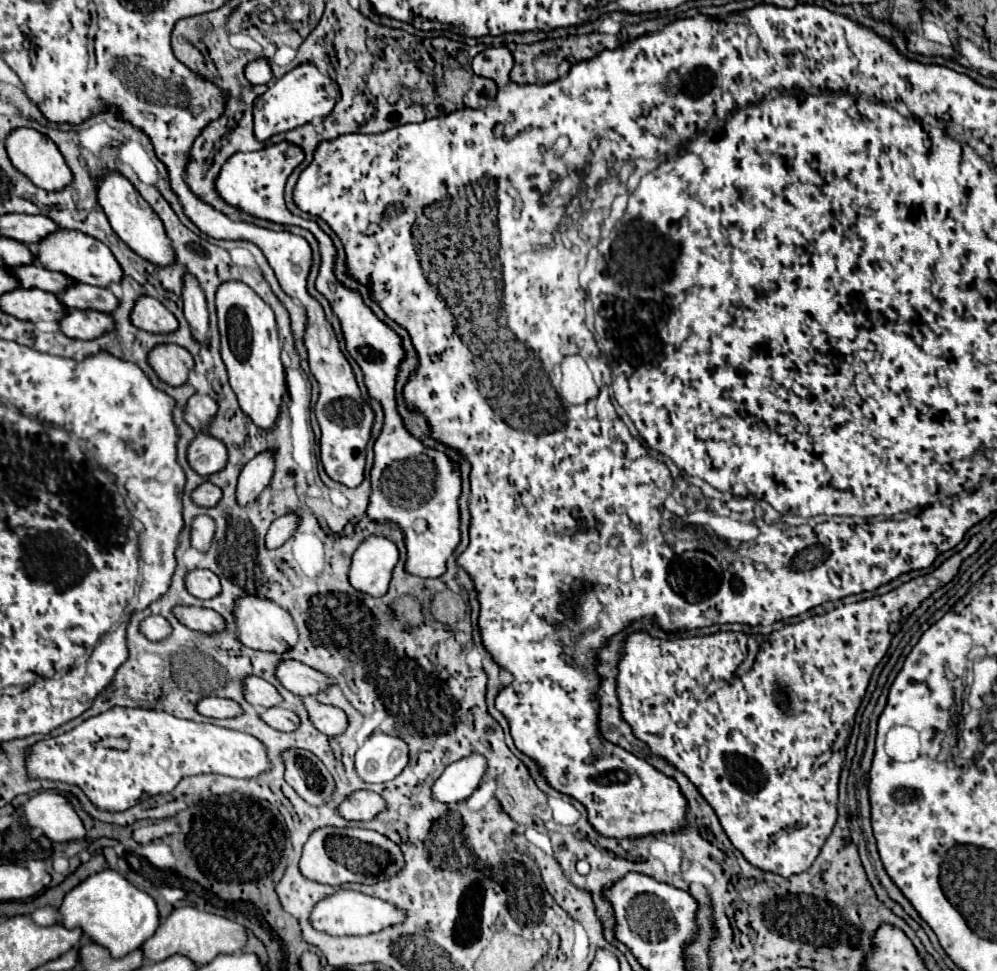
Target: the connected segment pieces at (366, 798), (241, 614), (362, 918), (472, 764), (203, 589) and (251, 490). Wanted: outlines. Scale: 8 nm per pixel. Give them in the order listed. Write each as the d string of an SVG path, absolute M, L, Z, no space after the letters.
M360 790L352 792L348 798L342 800L338 806L338 814L344 820L368 820L374 818L384 808L384 800L376 792Z
M252 594L238 596L234 602L232 614L236 620L238 640L248 648L282 654L284 650L288 650L288 646L296 644L296 626L292 626L290 614L268 598L260 598L260 596L252 596Z
M336 890L334 894L322 898L320 902L316 902L316 906L310 912L310 924L314 930L322 930L326 934L332 936L348 936L348 934L372 934L378 932L386 926L392 926L396 922L402 922L404 914L400 914L400 910L396 910L396 906L366 896L362 892L356 890Z
M470 754L450 764L432 786L432 798L444 804L466 800L480 784L486 772L486 760L480 754Z
M190 570L184 578L184 584L186 590L200 600L208 600L220 594L220 580L210 570Z
M270 450L252 458L242 468L238 478L238 488L236 488L238 506L246 506L254 502L260 496L260 492L270 484L272 472L274 472L274 454Z

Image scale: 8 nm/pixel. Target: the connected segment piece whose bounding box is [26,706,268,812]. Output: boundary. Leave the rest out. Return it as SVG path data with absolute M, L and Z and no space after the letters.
M114 706L98 716L84 720L70 732L40 740L34 746L26 748L28 778L74 784L90 798L90 802L98 810L106 812L122 812L138 804L142 798L172 792L176 784L186 776L224 774L234 778L254 778L264 770L268 770L268 756L264 744L254 736L238 730L220 728L214 724L198 724L192 720L182 720L162 710L144 710L144 708Z

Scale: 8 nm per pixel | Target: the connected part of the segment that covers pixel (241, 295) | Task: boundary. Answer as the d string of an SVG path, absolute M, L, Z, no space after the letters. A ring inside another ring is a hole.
M222 282L216 290L218 330L222 338L222 360L228 368L230 386L242 412L262 430L272 430L286 392L286 376L280 360L280 338L272 308L244 282Z

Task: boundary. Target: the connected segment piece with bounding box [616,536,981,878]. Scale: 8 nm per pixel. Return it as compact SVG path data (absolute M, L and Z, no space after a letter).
M973 536L963 550L956 552L934 572L930 572L926 576L918 576L918 578L914 578L914 580L902 584L900 588L894 588L894 590L890 590L882 596L872 596L868 600L860 600L860 602L854 602L854 604L842 604L842 606L838 606L838 608L834 608L826 614L806 618L798 624L788 624L788 626L782 628L782 630L786 630L786 634L782 634L780 644L768 644L768 642L762 644L762 636L758 636L760 650L758 650L756 662L754 662L752 670L748 674L742 674L742 676L736 676L738 666L742 664L742 660L746 658L746 652L748 652L746 650L748 636L742 634L742 632L716 632L716 634L710 634L710 636L694 636L694 638L680 638L680 640L658 640L658 638L652 638L648 632L632 632L624 638L624 654L618 662L618 676L616 676L616 694L618 694L618 700L620 700L622 718L624 718L624 722L630 724L632 734L638 740L642 740L644 744L650 746L652 754L656 754L658 758L664 758L668 764L672 764L674 768L678 768L680 772L684 772L690 778L690 782L698 788L698 792L704 796L704 800L716 812L716 816L718 816L726 836L734 844L734 848L740 850L742 856L752 866L756 866L764 872L780 874L784 878L794 876L794 874L802 874L814 864L822 844L826 842L826 838L830 836L830 832L836 824L838 780L840 780L842 762L846 758L846 742L850 738L852 726L854 726L854 716L856 716L856 710L858 710L858 706L864 698L864 692L866 692L868 680L872 676L872 670L882 660L882 656L886 654L886 650L890 646L890 640L894 638L894 634L902 626L902 608L908 608L908 612L914 612L920 606L922 600L926 600L934 590L948 584L956 576L962 560L974 554L980 545L980 538Z

